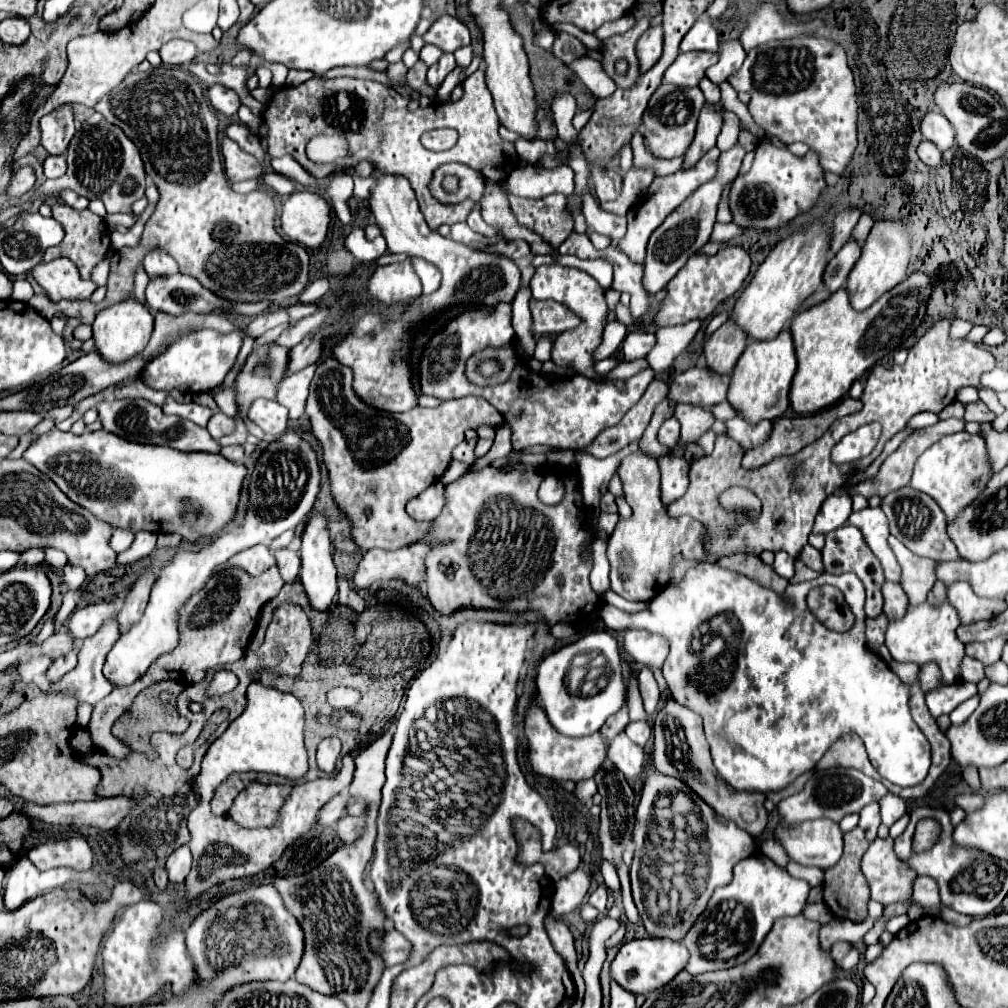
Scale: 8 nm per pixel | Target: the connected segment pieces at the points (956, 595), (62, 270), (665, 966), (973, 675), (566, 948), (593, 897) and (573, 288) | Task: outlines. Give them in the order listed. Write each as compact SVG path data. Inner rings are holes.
M965 581L953 583L949 587L949 601L957 609L961 623L973 623L973 621L989 619L1007 607L1005 601L989 601L989 599L977 597L973 593L973 589L969 587L969 583L965 583Z
M67 257L39 263L31 269L31 275L55 303L61 299L87 299L97 289L93 281L85 281L79 277L75 263Z
M633 939L627 941L617 957L611 961L609 967L609 977L619 983L625 991L633 993L633 995L649 995L655 989L665 987L665 983L669 983L669 979L673 979L673 975L677 975L685 963L689 959L689 951L685 951L685 945L681 941L671 941L671 939Z
M963 657L963 659L961 659L959 669L961 669L961 679L965 679L965 681L979 683L979 681L985 677L981 663L977 663L977 661L969 659L969 657Z
M548 914L547 919L545 919L545 929L547 929L547 935L551 937L553 947L563 957L565 967L572 975L576 993L584 997L585 983L578 968L577 955L575 955L575 947L573 947L573 935L571 935L569 927L563 921L557 921L555 917Z
M605 885L597 887L597 889L589 895L589 903L603 913L603 911L605 911L605 905L607 905L607 887L605 887Z
M541 265L537 267L533 279L531 279L531 291L533 299L553 299L563 303L573 315L581 319L581 325L559 333L553 339L553 349L551 349L551 361L559 367L573 367L577 373L597 379L593 373L593 361L591 353L593 349L601 343L603 329L607 325L607 303L605 303L605 291L589 273L577 269L577 267L563 267L563 265Z

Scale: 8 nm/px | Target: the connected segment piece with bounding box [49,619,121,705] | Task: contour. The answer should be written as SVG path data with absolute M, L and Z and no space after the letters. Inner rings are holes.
M107 619L95 635L87 637L83 641L83 647L79 651L79 663L73 671L69 671L61 681L53 683L51 691L77 691L77 697L83 699L83 703L95 705L105 695L111 693L113 685L103 677L101 669L105 663L105 655L119 639L119 621Z

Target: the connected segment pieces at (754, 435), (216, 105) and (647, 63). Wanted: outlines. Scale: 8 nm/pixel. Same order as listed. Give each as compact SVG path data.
M741 415L725 421L725 427L727 427L727 435L731 439L735 439L737 443L741 443L745 449L751 449L751 447L757 447L759 443L763 443L767 437L769 437L769 431L771 431L771 421L759 421L755 425L751 425L749 421L745 421Z
M221 85L209 87L209 89L207 89L207 95L209 95L209 101L211 101L211 107L213 107L217 113L225 115L225 117L235 115L237 109L239 109L239 105L241 105L239 99L237 99L237 93L235 93L235 91L229 91L229 89L221 87Z
M649 27L637 43L637 57L641 59L641 71L649 71L663 53L663 27Z

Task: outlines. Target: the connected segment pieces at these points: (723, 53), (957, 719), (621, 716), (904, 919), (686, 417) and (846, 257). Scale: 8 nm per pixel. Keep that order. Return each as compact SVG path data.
M739 39L723 41L719 47L719 61L707 69L707 77L719 85L721 81L727 81L731 73L735 73L745 59L745 49Z
M975 695L975 697L963 701L961 705L957 705L957 707L953 709L953 713L951 713L951 723L953 723L953 725L965 723L965 721L971 717L971 713L977 709L977 705L979 705L979 695Z
M625 699L623 707L621 707L615 715L611 715L611 717L605 721L605 725L601 727L603 739L613 739L613 737L617 737L617 735L625 729L627 723L629 723L629 713L627 713L627 699Z
M907 914L893 917L891 918L891 920L889 920L885 929L893 935L896 935L901 929L903 929L903 927L906 927L909 924L909 922L910 920Z
M677 405L675 407L675 417L681 423L681 437L679 437L677 447L671 451L671 455L683 457L685 455L685 445L695 443L707 429L711 429L715 417L709 409L695 407L695 405Z
M851 237L827 263L825 267L825 275L823 275L823 281L825 285L831 289L831 291L837 291L845 285L847 281L847 275L849 271L853 269L855 261L859 259L859 253L861 253L861 247L859 243Z

